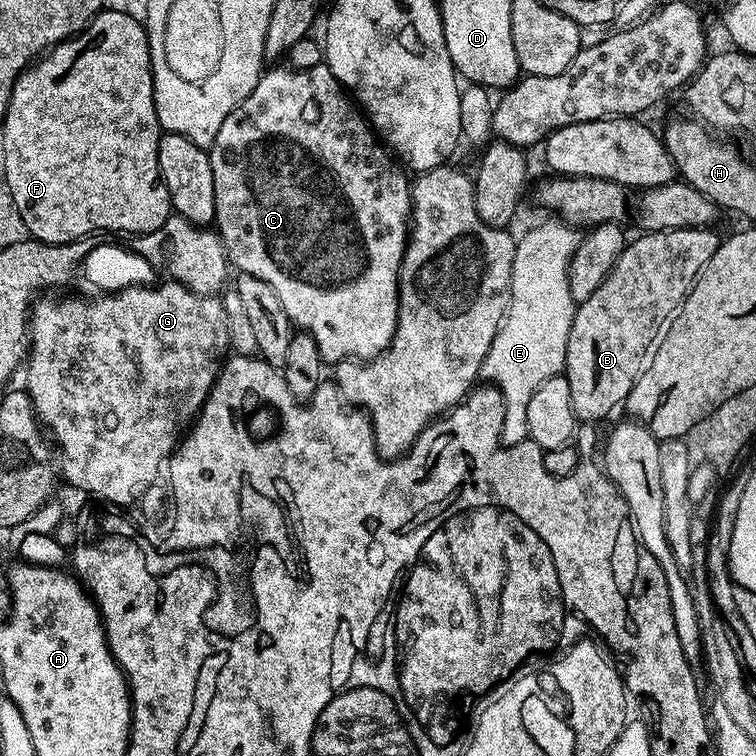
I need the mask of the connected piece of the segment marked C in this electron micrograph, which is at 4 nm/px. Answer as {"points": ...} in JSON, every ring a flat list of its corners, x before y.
{"points":[[287,66,269,68,272,69,265,76,263,73,257,79,251,94,228,115,226,122,222,122,218,129,218,138,214,138,212,147,207,149,210,170,214,174,215,231,220,234,220,241,228,252,231,267,237,273,245,272,254,278,262,278,262,282,270,282,274,294,278,294,278,302,282,302,282,310,286,310,288,321,299,331,310,334,314,342,318,342,320,357,325,362,334,366,339,360,372,360,388,349,398,322,400,267,408,245,412,214,409,173,393,159,389,149,381,143,362,115,361,109,349,99,346,89,336,81,327,66,314,70,296,70]]}

